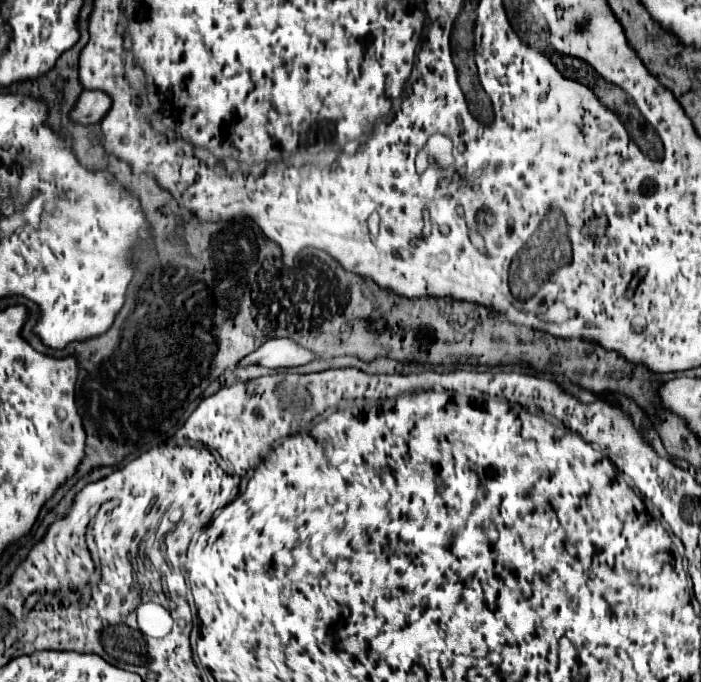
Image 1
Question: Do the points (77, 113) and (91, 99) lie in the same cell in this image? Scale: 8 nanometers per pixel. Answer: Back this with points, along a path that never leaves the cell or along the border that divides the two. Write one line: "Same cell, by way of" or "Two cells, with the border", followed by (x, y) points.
Same cell, by way of (85, 108)

